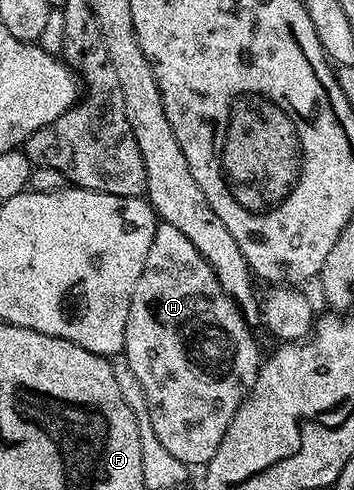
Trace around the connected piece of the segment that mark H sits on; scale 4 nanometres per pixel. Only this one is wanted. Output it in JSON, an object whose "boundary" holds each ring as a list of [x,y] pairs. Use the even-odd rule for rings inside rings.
{"boundary":[[[160,222],[150,252],[146,252],[142,276],[138,276],[138,284],[134,284],[122,357],[130,364],[134,376],[138,376],[138,384],[142,384],[150,424],[154,424],[154,433],[162,440],[162,448],[166,448],[174,460],[182,460],[190,468],[203,467],[214,452],[218,452],[218,444],[222,444],[222,436],[226,436],[234,412],[238,412],[256,382],[262,353],[248,326],[251,326],[249,319],[218,284],[202,252],[198,252],[174,224]]]}

